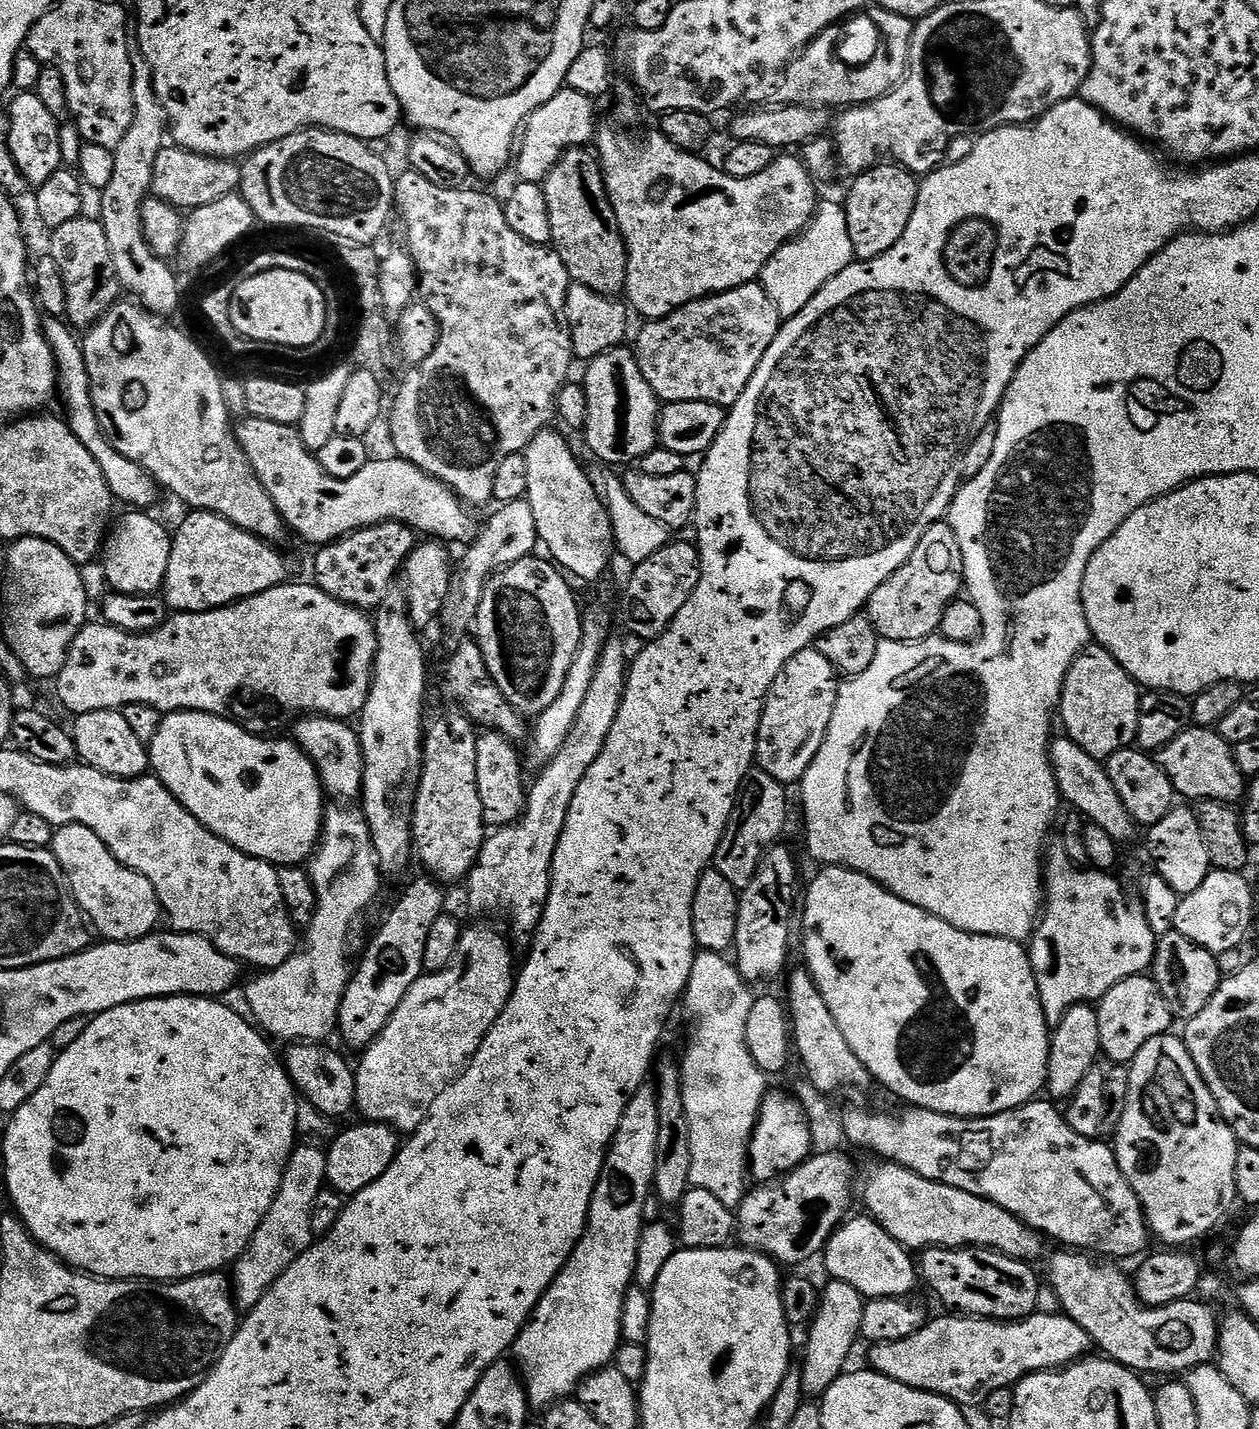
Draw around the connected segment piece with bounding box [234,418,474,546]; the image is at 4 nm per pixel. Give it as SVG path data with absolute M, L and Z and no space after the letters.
M251 418L245 421L245 424L235 425L234 439L253 475L274 502L285 525L291 531L293 528L306 543L316 544L315 546L333 544L335 540L341 540L351 532L389 522L404 524L421 537L431 538L436 542L447 542L449 545L460 543L460 546L464 546L473 539L472 520L464 513L466 510L459 497L444 484L418 470L418 466L399 458L391 458L392 460L372 458L366 466L362 466L362 470L358 470L358 474L354 474L354 478L334 480L321 470L315 455L302 443L293 425Z

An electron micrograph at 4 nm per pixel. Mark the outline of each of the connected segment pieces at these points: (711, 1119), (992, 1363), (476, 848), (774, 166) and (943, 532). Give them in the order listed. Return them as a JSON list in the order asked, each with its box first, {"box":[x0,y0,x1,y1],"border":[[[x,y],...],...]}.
[{"box":[679,951,769,1210],"border":[[[697,951],[696,960],[692,964],[690,970],[690,978],[688,984],[684,988],[682,997],[682,1005],[688,1011],[688,1020],[692,1025],[688,1028],[688,1045],[684,1048],[684,1060],[679,1061],[680,1066],[680,1093],[682,1094],[682,1106],[684,1107],[684,1127],[688,1129],[688,1145],[690,1146],[690,1178],[689,1185],[693,1188],[701,1188],[708,1190],[710,1194],[714,1194],[714,1198],[718,1202],[722,1202],[722,1206],[726,1206],[729,1210],[735,1210],[740,1207],[746,1195],[746,1187],[744,1188],[744,1179],[747,1181],[750,1176],[750,1157],[748,1154],[748,1146],[752,1143],[752,1129],[756,1126],[756,1120],[760,1116],[760,1107],[764,1101],[766,1093],[769,1091],[769,1077],[756,1065],[754,1060],[750,1058],[750,1052],[744,1042],[744,1034],[746,1032],[746,1017],[750,1014],[750,1006],[754,999],[754,992],[751,992],[749,985],[745,983],[736,970],[735,963],[731,959],[725,958],[719,952]]]},{"box":[871,1312,1093,1406],"border":[[[1036,1312],[1025,1320],[982,1320],[979,1318],[961,1318],[956,1314],[944,1314],[937,1320],[929,1319],[910,1338],[902,1338],[893,1344],[878,1344],[871,1349],[871,1371],[881,1372],[894,1382],[902,1382],[919,1392],[932,1392],[935,1396],[944,1396],[957,1406],[964,1404],[983,1405],[984,1400],[994,1390],[1012,1388],[1031,1372],[1046,1372],[1066,1368],[1089,1355],[1088,1348],[1093,1347],[1092,1339],[1069,1316]]]},{"box":[410,710,486,886],"border":[[[459,710],[448,712],[430,724],[422,740],[420,785],[410,809],[412,850],[431,879],[449,886],[455,880],[463,881],[471,872],[486,839],[476,785],[478,732],[472,721]]]},{"box":[594,130,818,321],"border":[[[656,130],[653,136],[648,136],[644,144],[631,144],[612,132],[601,131],[595,137],[594,148],[598,153],[600,171],[604,173],[604,186],[608,189],[608,200],[612,203],[612,209],[616,215],[616,225],[620,228],[620,237],[624,240],[624,253],[628,256],[628,269],[626,270],[626,282],[624,283],[623,295],[628,296],[626,304],[633,313],[644,316],[645,321],[661,320],[669,316],[675,308],[686,306],[692,300],[700,300],[704,296],[717,296],[719,292],[729,292],[743,284],[753,283],[759,277],[760,271],[770,262],[772,255],[787,242],[803,232],[804,228],[811,222],[816,211],[818,197],[817,185],[814,183],[807,170],[804,169],[804,161],[796,154],[780,154],[762,170],[762,174],[754,174],[754,178],[730,178],[719,167],[716,168],[706,161],[700,160],[699,155],[691,152],[683,152],[681,148],[669,143],[664,133]]]},{"box":[866,522,962,640],"border":[[[947,522],[932,524],[922,534],[914,554],[868,600],[866,615],[877,636],[885,640],[927,640],[939,629],[946,606],[962,592],[960,551]]]}]

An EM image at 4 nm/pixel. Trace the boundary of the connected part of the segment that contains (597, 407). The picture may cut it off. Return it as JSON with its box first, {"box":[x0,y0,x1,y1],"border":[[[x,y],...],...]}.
{"box":[582,347,658,466],"border":[[[631,347],[612,348],[587,361],[582,379],[586,398],[585,422],[582,429],[588,448],[604,466],[635,465],[657,447],[656,422],[658,401],[636,361]]]}

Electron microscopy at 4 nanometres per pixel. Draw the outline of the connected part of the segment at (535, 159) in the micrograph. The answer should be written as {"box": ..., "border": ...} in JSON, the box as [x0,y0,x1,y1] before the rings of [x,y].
{"box":[514,86,598,185],"border":[[[564,86],[558,94],[554,94],[554,98],[538,106],[538,110],[528,116],[522,125],[522,135],[514,152],[514,168],[516,164],[516,172],[523,183],[543,185],[544,179],[564,152],[593,143],[598,127],[596,128],[596,112],[592,105],[594,100],[591,96],[576,93],[574,89]]]}

